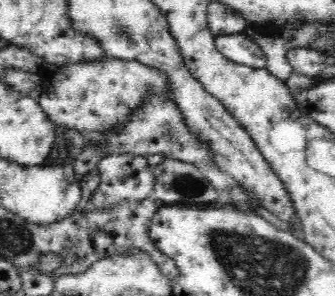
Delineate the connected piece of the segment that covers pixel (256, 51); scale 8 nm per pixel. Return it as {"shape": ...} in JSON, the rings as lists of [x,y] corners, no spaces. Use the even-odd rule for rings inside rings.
{"shape":[[[244,33],[215,36],[215,45],[218,52],[231,62],[252,69],[267,69],[266,54]]]}

